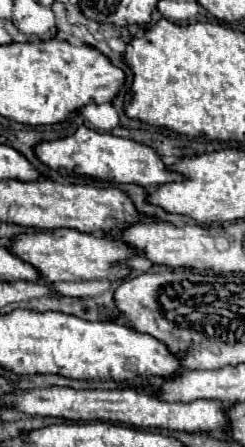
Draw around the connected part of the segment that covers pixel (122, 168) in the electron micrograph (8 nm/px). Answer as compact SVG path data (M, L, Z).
M78 127L76 133L54 139L54 141L40 141L34 147L36 157L48 165L50 169L56 169L58 173L66 173L70 177L82 175L92 177L100 181L112 181L112 183L136 183L136 185L164 185L170 181L180 181L182 175L168 173L160 157L154 149L140 145L132 139L122 139L110 133L100 133L88 127Z

